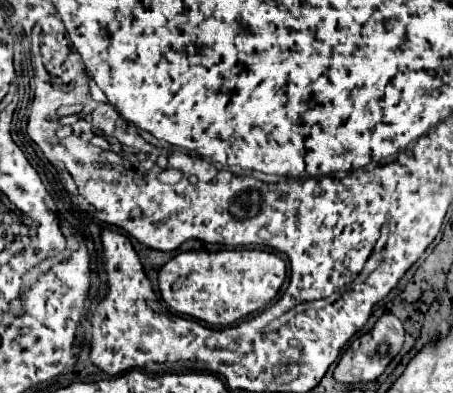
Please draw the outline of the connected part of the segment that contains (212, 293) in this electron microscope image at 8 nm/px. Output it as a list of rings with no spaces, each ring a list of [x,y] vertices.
[[[255,249],[187,251],[159,269],[161,299],[177,313],[215,327],[229,327],[249,313],[265,309],[285,281],[285,261],[275,253]]]

